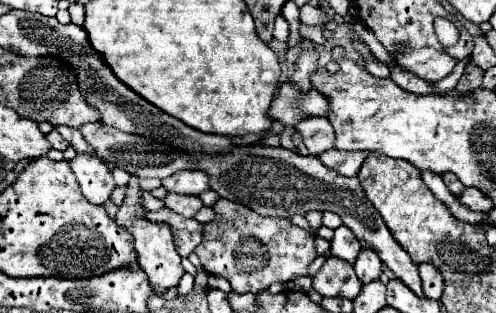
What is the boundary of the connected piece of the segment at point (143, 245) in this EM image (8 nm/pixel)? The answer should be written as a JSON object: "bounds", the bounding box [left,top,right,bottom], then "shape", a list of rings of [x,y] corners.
{"bounds":[117,176,183,294],"shape":[[[131,176],[129,184],[127,184],[127,194],[125,194],[125,200],[123,204],[119,206],[119,212],[117,212],[117,224],[125,226],[131,230],[133,238],[135,238],[135,250],[137,250],[137,262],[139,266],[147,272],[147,278],[151,282],[151,286],[163,294],[167,292],[169,288],[177,286],[181,276],[183,276],[183,266],[181,266],[181,256],[177,254],[177,248],[175,248],[175,236],[173,236],[173,230],[163,224],[163,222],[151,222],[145,218],[145,212],[147,208],[141,204],[141,186],[139,186],[139,178],[137,176]]]}

